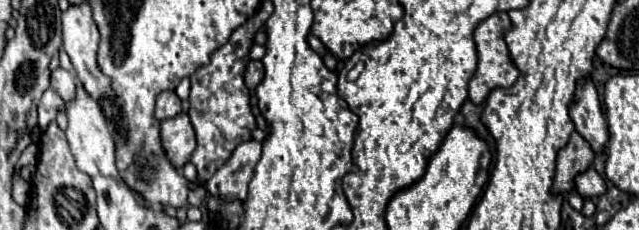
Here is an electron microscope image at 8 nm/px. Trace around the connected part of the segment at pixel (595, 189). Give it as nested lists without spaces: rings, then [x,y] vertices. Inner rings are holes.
[[[589,167],[585,173],[581,173],[575,179],[575,187],[583,199],[597,199],[607,191],[603,177],[593,167]]]

